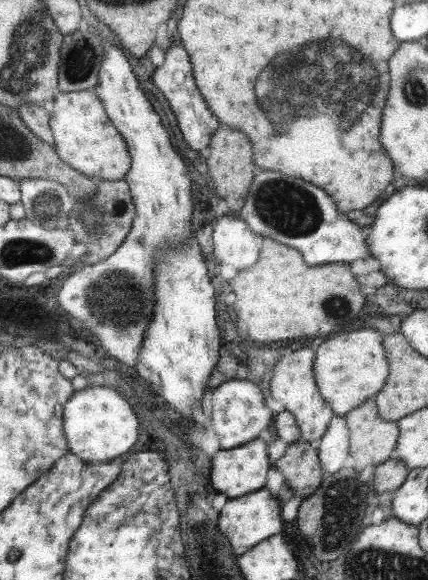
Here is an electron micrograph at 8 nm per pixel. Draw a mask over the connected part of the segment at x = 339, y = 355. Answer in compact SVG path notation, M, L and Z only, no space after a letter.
M367 327L365 330L345 332L334 336L331 340L323 342L314 356L314 379L318 385L318 390L326 402L333 408L333 413L337 416L344 416L362 405L367 399L372 398L378 393L389 376L389 363L386 359L386 351L383 350L381 333L373 330L373 327Z

